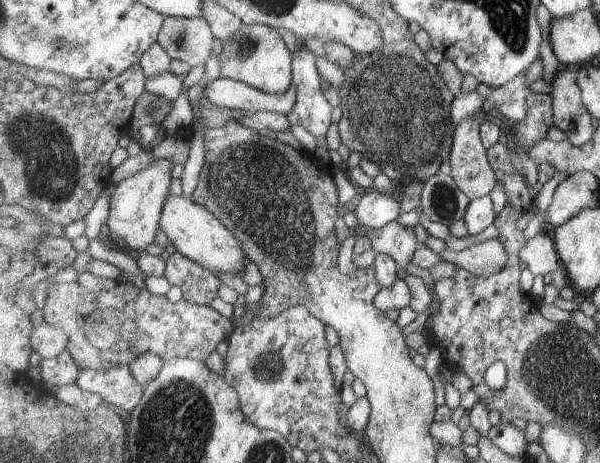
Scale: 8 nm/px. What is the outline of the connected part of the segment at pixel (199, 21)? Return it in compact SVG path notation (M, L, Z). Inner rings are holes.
M165 17L158 42L173 59L183 60L193 67L204 66L206 60L214 54L210 47L214 37L213 29L204 17Z

